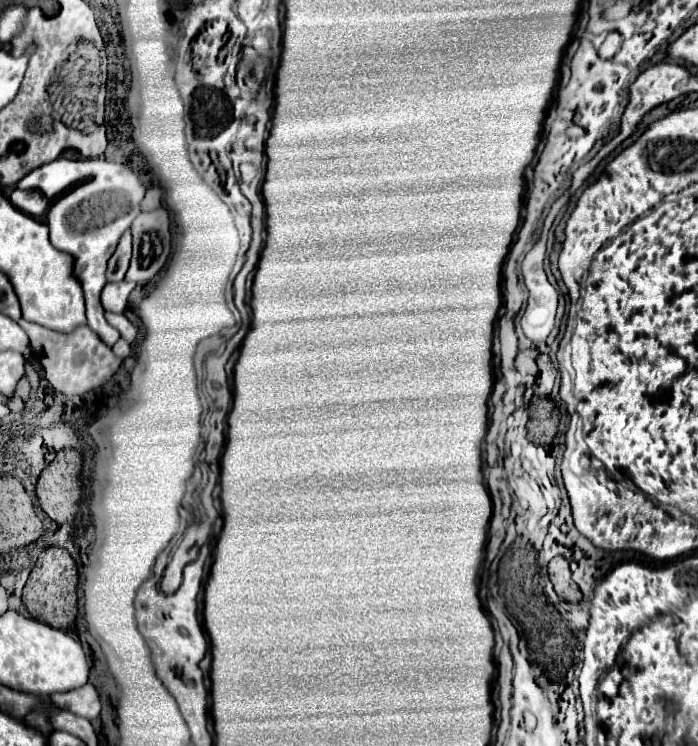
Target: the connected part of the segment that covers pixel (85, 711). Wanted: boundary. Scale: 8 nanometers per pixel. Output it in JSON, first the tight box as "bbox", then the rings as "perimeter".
{"bbox":[52,684,100,720],"perimeter":[[[92,684],[82,686],[80,690],[70,690],[68,694],[52,694],[52,700],[78,716],[84,716],[88,720],[94,720],[100,714],[100,694]]]}

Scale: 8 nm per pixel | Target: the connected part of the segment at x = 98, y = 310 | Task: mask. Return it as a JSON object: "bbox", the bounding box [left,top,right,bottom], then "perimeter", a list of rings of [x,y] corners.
{"bbox":[48,164,146,346],"perimeter":[[[112,164],[114,170],[110,172],[110,176],[96,176],[92,180],[86,180],[82,184],[78,184],[74,190],[70,190],[68,194],[64,194],[50,210],[48,210],[48,228],[50,228],[50,242],[54,248],[62,250],[62,252],[70,252],[76,258],[74,264],[74,274],[80,280],[82,288],[84,288],[84,298],[86,298],[86,318],[88,318],[88,326],[100,336],[100,340],[106,346],[114,346],[120,338],[118,330],[112,328],[106,318],[104,318],[104,308],[100,304],[100,292],[106,284],[106,262],[110,260],[110,256],[116,250],[116,244],[120,240],[120,236],[130,228],[132,220],[140,214],[140,202],[144,198],[146,186],[140,182],[140,178],[124,164]]]}

